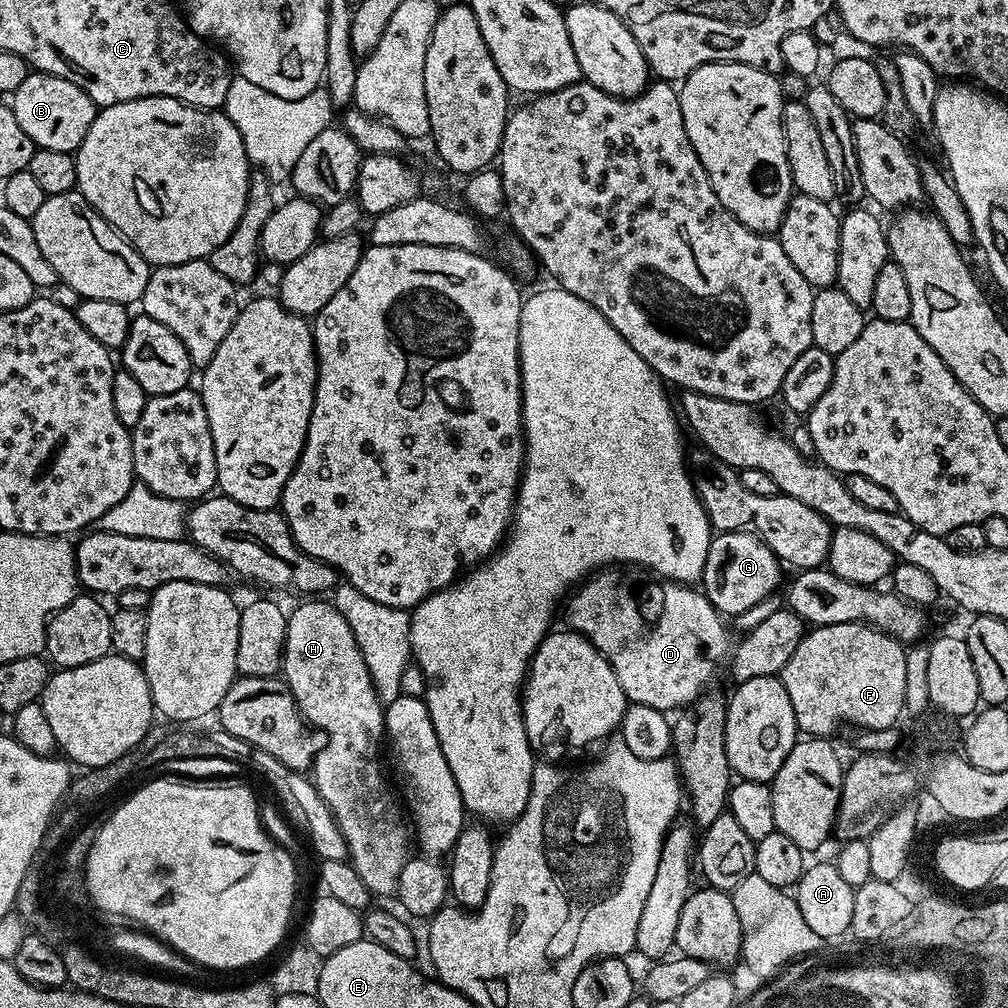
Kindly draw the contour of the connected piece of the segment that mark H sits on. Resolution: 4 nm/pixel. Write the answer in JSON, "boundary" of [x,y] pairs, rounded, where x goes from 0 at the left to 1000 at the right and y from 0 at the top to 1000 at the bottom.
{"boundary":[[[324,594],[303,595],[306,595],[303,599],[285,608],[280,674],[294,693],[298,709],[311,723],[317,723],[324,730],[321,742],[310,756],[308,773],[323,800],[327,800],[359,875],[374,890],[388,885],[390,888],[399,859],[407,851],[407,821],[398,795],[395,790],[393,795],[377,759],[377,737],[383,734],[382,699],[373,688],[343,613]]]}

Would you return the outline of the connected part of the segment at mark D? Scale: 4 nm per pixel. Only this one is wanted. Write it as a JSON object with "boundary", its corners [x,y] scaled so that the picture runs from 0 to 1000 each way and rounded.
{"boundary":[[[604,562],[582,572],[563,592],[562,603],[563,599],[563,622],[579,631],[599,650],[613,673],[613,681],[617,681],[620,695],[660,708],[692,693],[726,643],[727,628],[724,623],[722,628],[719,612],[702,596],[697,586],[669,575],[652,573],[627,562]]]}

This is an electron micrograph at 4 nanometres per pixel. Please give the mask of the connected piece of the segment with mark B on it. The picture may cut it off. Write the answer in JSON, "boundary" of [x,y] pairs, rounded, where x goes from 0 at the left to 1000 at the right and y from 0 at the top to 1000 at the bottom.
{"boundary":[[[37,70],[29,73],[26,81],[11,92],[10,106],[14,117],[18,117],[18,125],[30,133],[37,147],[69,152],[74,152],[85,137],[85,129],[89,129],[97,110],[97,104],[80,87],[73,85],[73,81]]]}

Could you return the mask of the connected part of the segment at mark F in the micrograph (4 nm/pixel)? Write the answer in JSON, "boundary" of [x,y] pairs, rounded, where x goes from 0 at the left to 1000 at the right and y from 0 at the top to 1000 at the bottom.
{"boundary":[[[863,619],[807,622],[784,649],[772,674],[784,688],[791,723],[802,732],[821,732],[833,718],[875,724],[898,709],[899,643]]]}

